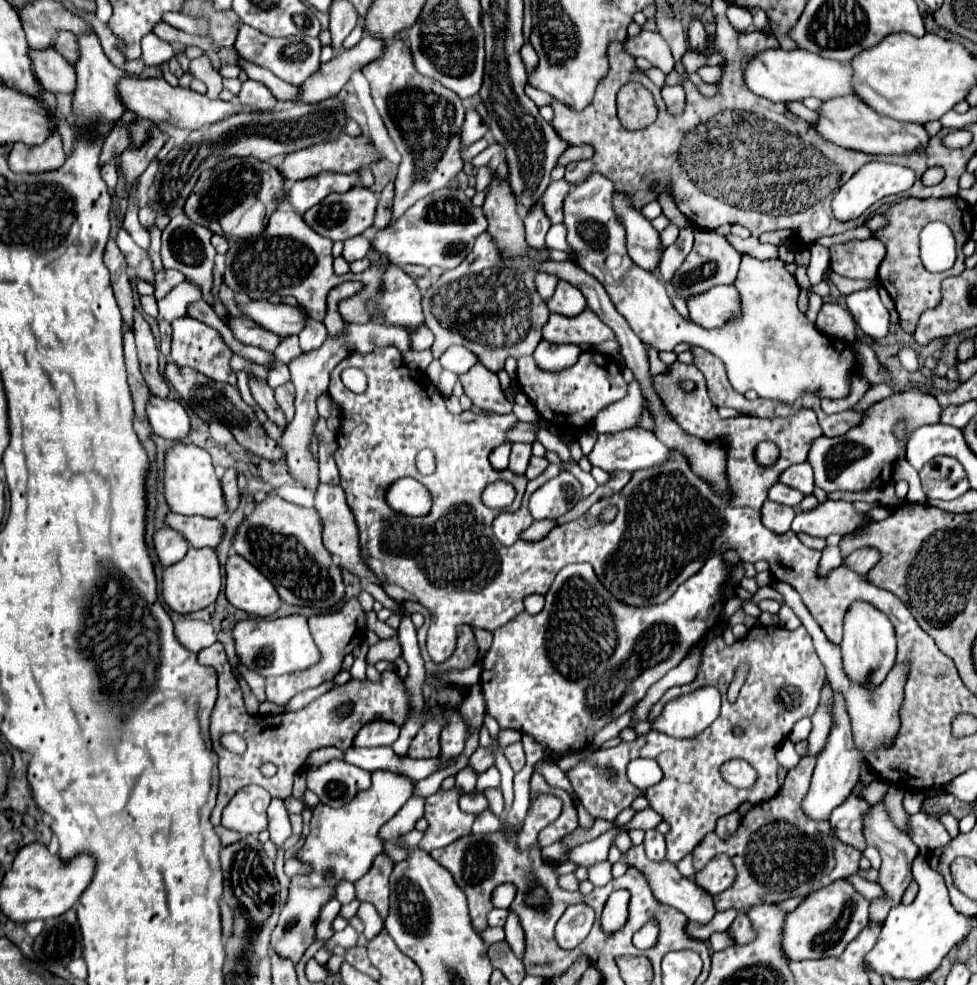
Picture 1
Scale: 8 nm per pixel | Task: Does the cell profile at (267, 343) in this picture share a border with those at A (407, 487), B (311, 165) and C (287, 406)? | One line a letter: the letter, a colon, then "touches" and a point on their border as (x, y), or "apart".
A: apart
B: apart
C: apart

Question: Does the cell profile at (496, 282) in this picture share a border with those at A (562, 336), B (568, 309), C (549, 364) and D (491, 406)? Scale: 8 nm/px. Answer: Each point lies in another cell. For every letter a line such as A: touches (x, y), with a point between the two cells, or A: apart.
A: touches (543, 326)
B: touches (546, 306)
C: touches (536, 347)
D: touches (486, 367)

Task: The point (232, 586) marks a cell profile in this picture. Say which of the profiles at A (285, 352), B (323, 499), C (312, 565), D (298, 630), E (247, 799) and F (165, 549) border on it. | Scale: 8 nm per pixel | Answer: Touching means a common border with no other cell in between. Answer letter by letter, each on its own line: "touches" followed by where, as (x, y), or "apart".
A: apart
B: apart
C: touches (260, 572)
D: touches (259, 617)
E: apart
F: apart

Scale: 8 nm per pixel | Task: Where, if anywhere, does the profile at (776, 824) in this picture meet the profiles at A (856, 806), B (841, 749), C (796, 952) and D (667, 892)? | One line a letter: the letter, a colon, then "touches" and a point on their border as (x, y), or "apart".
A: touches (836, 835)
B: touches (806, 795)
C: touches (825, 886)
D: touches (714, 904)

